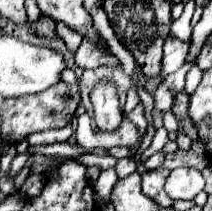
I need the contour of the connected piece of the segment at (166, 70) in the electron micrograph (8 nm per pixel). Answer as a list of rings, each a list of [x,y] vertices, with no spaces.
[[[169,36],[169,38],[165,40],[165,46],[163,46],[161,74],[159,74],[155,80],[149,78],[149,76],[145,76],[145,90],[153,94],[153,92],[157,90],[157,86],[159,86],[169,74],[173,74],[175,70],[179,70],[179,68],[183,66],[187,52],[189,52],[189,42],[181,42],[181,40],[173,38],[173,36]]]

